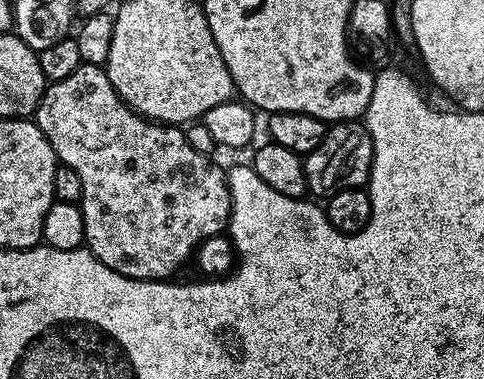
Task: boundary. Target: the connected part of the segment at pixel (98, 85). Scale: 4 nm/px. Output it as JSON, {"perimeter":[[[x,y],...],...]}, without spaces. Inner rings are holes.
{"perimeter":[[[80,65],[72,76],[49,83],[42,93],[36,121],[59,163],[80,176],[85,249],[125,278],[173,279],[174,273],[193,259],[200,243],[229,227],[227,171],[221,170],[213,157],[196,152],[177,125],[163,125],[131,110],[114,91],[101,65]]]}

